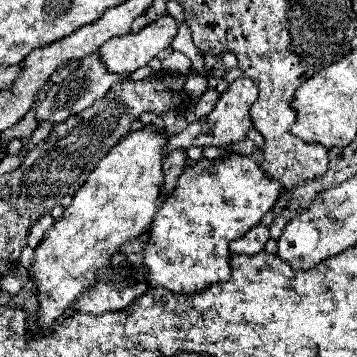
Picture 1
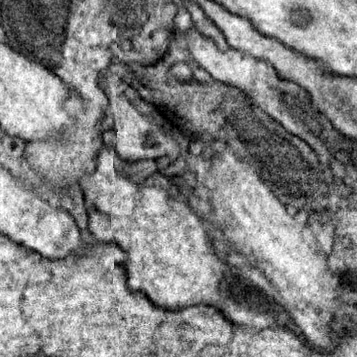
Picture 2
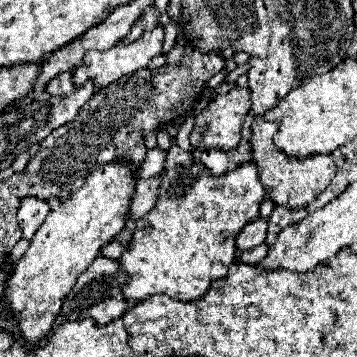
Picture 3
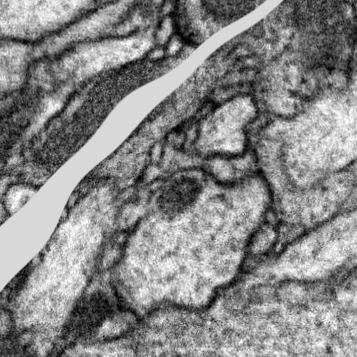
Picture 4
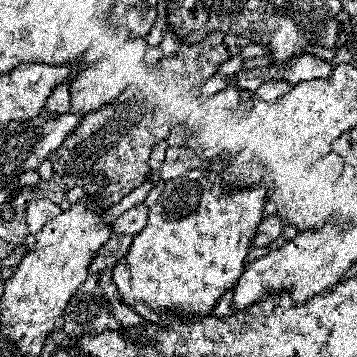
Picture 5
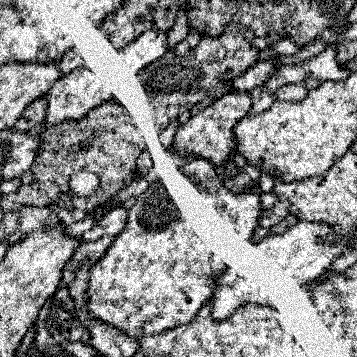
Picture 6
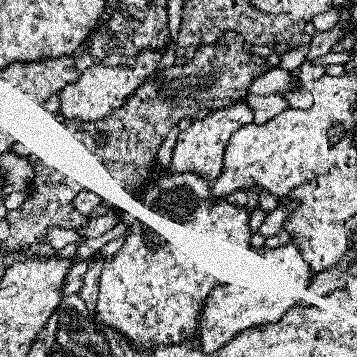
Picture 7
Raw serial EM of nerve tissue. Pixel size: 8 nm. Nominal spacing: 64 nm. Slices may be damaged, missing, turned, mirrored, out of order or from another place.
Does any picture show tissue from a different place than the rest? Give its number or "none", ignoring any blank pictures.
none

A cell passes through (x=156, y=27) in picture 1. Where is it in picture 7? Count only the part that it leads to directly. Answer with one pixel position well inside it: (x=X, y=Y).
(x=103, y=88)

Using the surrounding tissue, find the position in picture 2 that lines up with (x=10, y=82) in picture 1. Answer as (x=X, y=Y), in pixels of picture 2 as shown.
(x=347, y=93)

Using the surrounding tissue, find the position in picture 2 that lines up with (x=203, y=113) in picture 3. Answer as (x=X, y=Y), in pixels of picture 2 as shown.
(x=154, y=124)

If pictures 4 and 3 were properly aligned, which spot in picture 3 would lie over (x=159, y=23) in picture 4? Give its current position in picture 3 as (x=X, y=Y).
(x=162, y=27)

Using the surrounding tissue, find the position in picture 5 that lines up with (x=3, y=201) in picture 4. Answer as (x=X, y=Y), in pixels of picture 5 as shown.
(x=24, y=221)

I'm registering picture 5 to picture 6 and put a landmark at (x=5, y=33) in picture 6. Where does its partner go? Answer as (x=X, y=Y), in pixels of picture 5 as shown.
(x=16, y=35)

